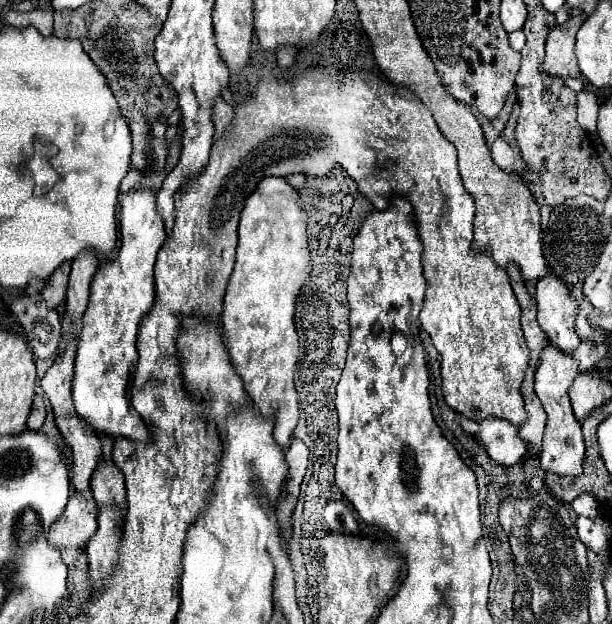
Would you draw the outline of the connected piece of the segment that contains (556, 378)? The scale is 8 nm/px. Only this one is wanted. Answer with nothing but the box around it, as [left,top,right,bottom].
[534,344,584,476]

